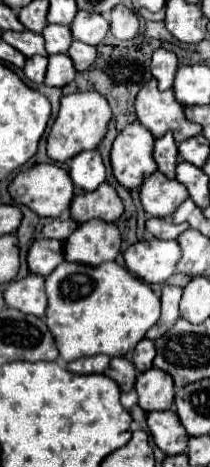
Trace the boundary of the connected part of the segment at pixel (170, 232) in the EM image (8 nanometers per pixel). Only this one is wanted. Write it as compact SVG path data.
M148 219L146 221L146 229L154 235L154 237L158 237L158 239L176 239L180 233L184 233L186 229L188 229L190 225L186 225L186 223L180 223L180 225L176 225L176 223L172 223L172 219Z

